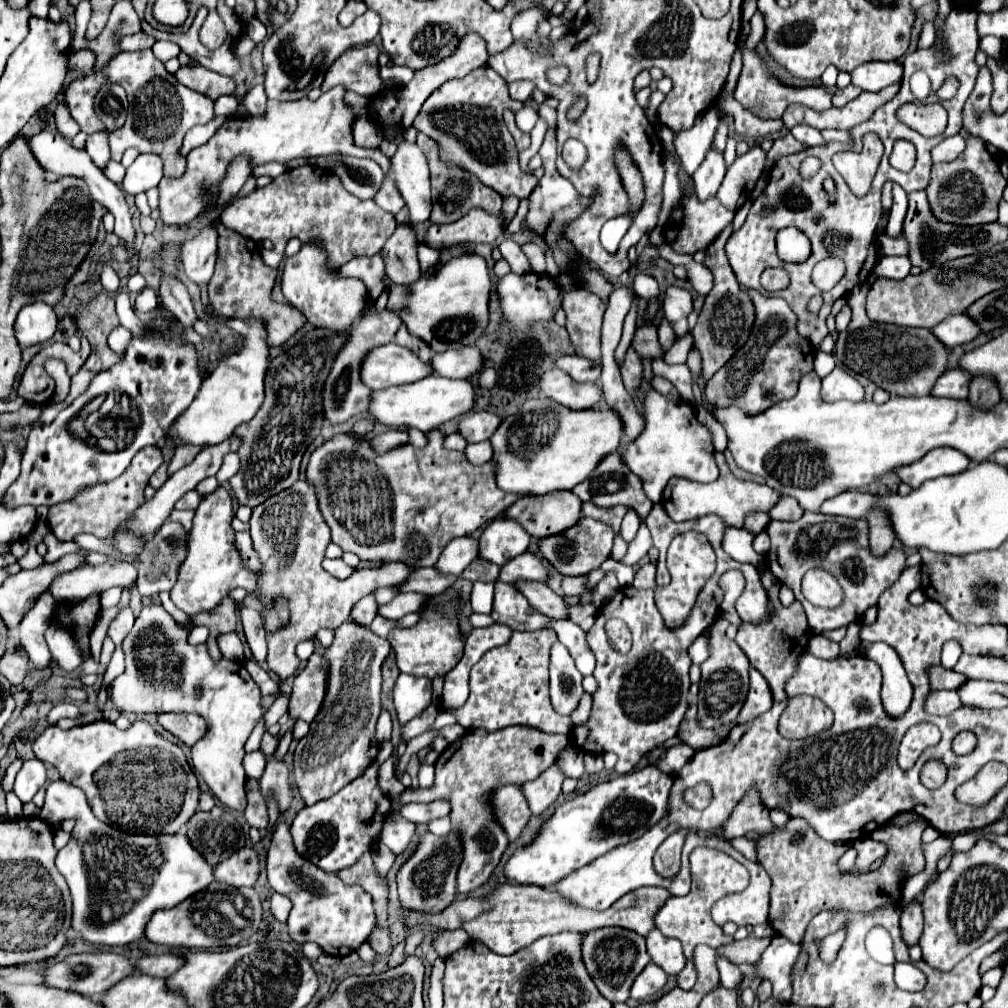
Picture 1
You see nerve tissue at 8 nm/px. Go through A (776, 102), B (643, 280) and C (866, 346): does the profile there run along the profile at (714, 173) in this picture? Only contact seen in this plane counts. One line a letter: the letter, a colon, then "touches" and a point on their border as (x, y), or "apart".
A: apart
B: apart
C: apart

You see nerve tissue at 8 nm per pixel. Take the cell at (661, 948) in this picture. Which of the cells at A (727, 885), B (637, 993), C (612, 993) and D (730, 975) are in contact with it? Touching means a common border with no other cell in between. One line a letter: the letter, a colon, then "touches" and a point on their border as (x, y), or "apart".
A: touches (681, 946)
B: touches (661, 967)
C: touches (646, 949)
D: apart

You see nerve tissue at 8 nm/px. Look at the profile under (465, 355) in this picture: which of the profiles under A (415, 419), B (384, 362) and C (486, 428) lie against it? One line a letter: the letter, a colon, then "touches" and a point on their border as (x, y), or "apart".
A: touches (449, 377)
B: touches (432, 366)
C: apart

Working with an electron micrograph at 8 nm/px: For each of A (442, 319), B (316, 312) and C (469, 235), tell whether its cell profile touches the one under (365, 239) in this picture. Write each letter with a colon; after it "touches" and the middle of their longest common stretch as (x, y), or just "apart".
A: apart
B: touches (325, 248)
C: apart

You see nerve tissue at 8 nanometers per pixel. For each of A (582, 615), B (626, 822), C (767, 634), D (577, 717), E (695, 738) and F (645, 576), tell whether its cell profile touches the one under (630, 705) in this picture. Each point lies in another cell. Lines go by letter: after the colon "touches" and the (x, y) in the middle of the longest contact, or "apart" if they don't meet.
A: touches (594, 622)
B: touches (627, 773)
C: touches (766, 602)
D: touches (590, 710)
E: touches (682, 718)
F: touches (642, 588)

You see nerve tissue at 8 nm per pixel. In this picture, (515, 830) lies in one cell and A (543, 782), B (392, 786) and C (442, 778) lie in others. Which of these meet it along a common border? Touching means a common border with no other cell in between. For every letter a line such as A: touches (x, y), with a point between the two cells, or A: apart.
A: touches (526, 799)
B: apart
C: touches (494, 808)

